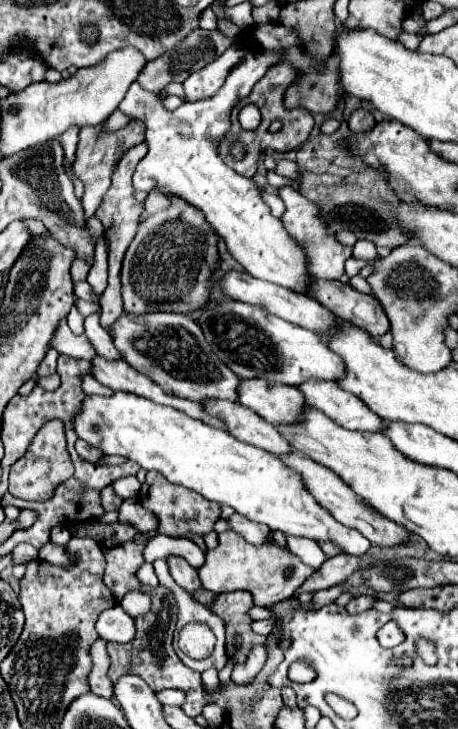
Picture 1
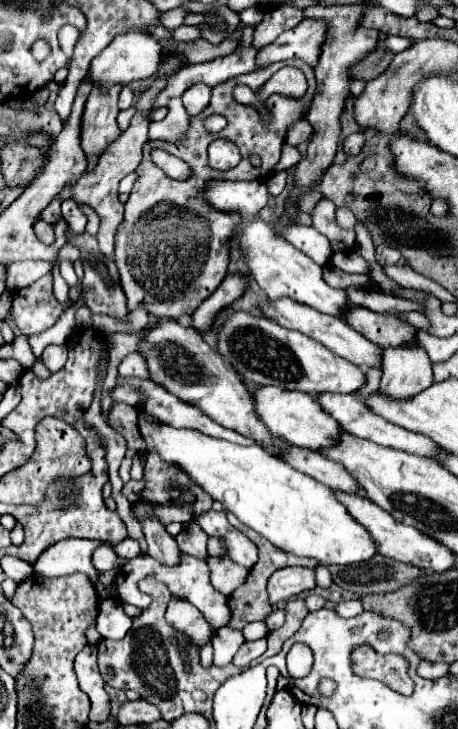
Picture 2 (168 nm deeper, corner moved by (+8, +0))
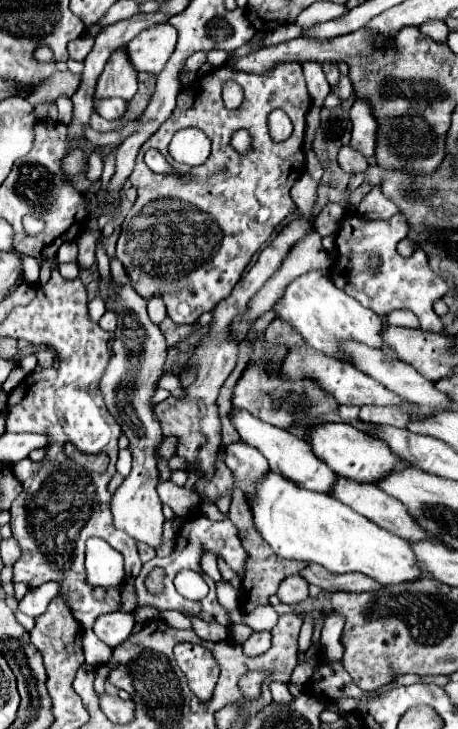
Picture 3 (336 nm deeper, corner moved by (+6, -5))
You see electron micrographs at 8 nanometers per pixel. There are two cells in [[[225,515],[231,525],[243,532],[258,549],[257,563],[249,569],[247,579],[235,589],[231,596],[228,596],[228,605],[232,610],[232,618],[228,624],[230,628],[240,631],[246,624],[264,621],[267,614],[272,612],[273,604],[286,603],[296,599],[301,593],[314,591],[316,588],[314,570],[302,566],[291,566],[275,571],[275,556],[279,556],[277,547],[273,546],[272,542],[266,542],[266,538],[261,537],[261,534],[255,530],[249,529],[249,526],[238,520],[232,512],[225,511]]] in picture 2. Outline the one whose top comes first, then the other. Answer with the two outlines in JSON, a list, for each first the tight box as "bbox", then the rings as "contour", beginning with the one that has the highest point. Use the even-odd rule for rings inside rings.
[{"bbox":[225,511,279,631],"contour":[[[225,511],[225,515],[231,525],[243,532],[251,542],[255,543],[258,549],[257,563],[249,569],[247,579],[239,588],[235,589],[231,596],[228,596],[228,605],[232,610],[232,618],[228,625],[230,628],[240,631],[246,624],[254,621],[264,621],[267,614],[272,612],[272,605],[270,604],[266,586],[268,586],[268,580],[271,578],[271,575],[276,572],[275,556],[279,556],[279,550],[273,546],[272,542],[266,542],[266,538],[261,537],[261,534],[258,534],[253,529],[249,529],[249,526],[238,520],[232,512]]]},{"bbox":[266,566,315,604],"contour":[[[291,566],[277,570],[266,586],[270,604],[286,603],[299,597],[301,593],[314,591],[315,580],[315,572],[311,568]]]}]

